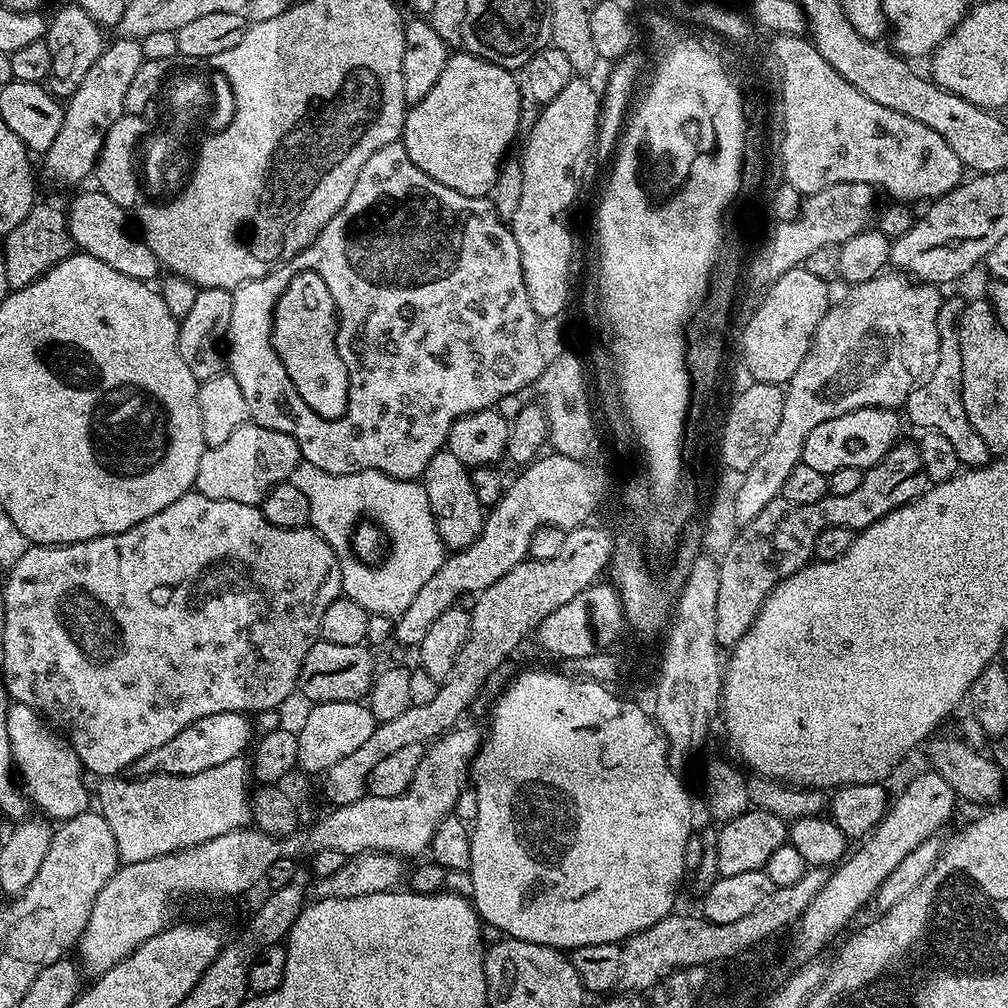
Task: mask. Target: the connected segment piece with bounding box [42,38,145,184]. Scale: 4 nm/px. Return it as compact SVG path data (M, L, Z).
M116 38L113 44L111 41L105 47L98 62L94 62L94 66L90 66L86 73L86 78L82 78L82 86L78 86L78 90L67 97L61 130L50 142L47 152L43 153L44 168L50 179L57 180L60 184L80 184L87 176L89 179L95 173L102 142L110 126L114 126L114 122L125 115L126 90L144 61L139 39Z

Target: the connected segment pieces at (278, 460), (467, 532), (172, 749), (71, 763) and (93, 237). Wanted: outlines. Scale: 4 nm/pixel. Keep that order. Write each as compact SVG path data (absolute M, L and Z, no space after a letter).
M246 422L222 442L222 446L205 447L202 458L198 462L198 478L195 491L206 494L206 498L218 498L230 502L259 505L266 498L266 494L276 485L285 483L302 462L300 447L296 439L290 434L270 430L266 426Z
M441 450L438 454L434 454L434 458L430 458L422 483L432 516L436 519L440 541L445 549L459 550L474 543L484 528L486 512L478 502L478 494L474 494L472 474L468 465L458 462L458 458L454 458L452 452Z
M223 712L198 718L198 722L188 724L186 730L174 734L170 742L162 742L162 746L150 750L150 754L142 754L142 758L135 762L135 775L193 776L202 774L202 770L210 770L210 766L222 766L222 762L230 762L235 756L244 756L254 740L254 724L248 720L251 719L242 712Z
M9 703L6 730L10 730L12 762L19 783L29 801L35 807L37 804L45 817L63 822L89 811L88 788L80 777L82 765L78 754L41 713L25 704Z
M98 190L91 191L78 193L73 198L72 205L66 208L68 233L73 245L83 255L98 258L98 262L106 262L111 268L118 270L118 274L126 274L126 278L155 281L162 272L161 262L142 238L128 236L127 230L124 229L128 224L127 218L124 217L127 216L125 209L120 208L118 202L106 198L106 194Z

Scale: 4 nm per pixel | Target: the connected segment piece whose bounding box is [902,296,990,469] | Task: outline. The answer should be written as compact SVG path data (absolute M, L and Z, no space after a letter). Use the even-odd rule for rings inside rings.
M952 296L943 301L936 325L940 327L940 345L938 346L938 362L924 383L918 385L902 405L906 420L917 424L924 432L946 434L946 439L954 445L961 465L965 469L981 468L990 459L986 442L982 442L982 434L970 426L970 418L966 418L966 406L962 406L962 346L960 345L960 316L964 313L965 301Z

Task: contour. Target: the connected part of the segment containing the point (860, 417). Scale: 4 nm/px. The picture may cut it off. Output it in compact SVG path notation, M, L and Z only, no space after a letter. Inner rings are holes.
M863 408L830 418L830 422L822 422L822 426L816 427L810 438L806 438L801 461L825 474L842 470L842 466L870 469L901 439L900 420L902 424L901 413L891 408Z

